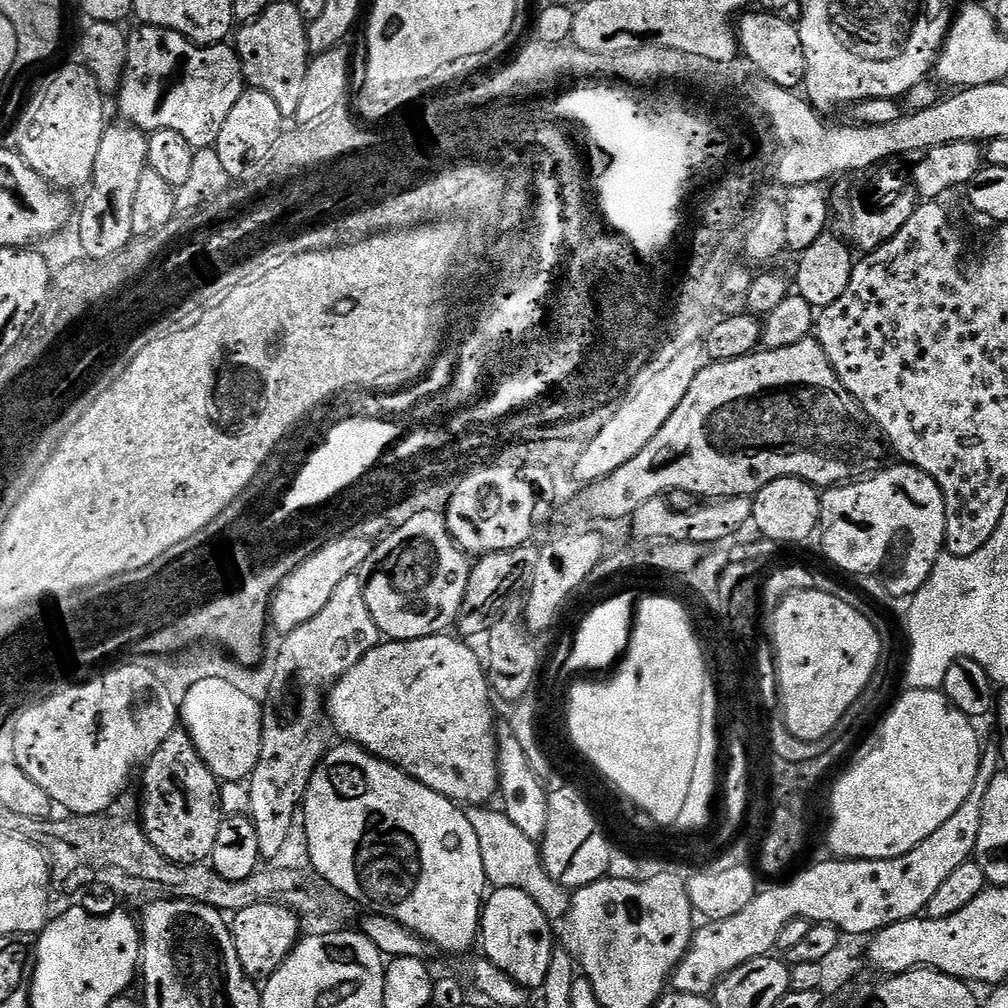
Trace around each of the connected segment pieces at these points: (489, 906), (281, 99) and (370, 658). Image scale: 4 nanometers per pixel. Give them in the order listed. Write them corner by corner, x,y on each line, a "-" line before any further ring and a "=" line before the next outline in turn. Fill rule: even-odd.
495,888
487,893
480,909
480,926
478,929
478,948
481,948
483,959
490,961
498,970
506,973
508,977
529,990
539,989
544,983
548,965
548,925
550,919
547,914
530,898
529,894
518,889
=
273,2
257,20
247,21
241,28
244,29
241,32
239,29
234,36
234,51
240,59
240,69
247,87
262,94
270,94
278,106
278,114
286,118
295,117
310,59
308,24
302,14
295,3
=
437,634
417,640
393,640
377,644
331,685
326,696
326,716
328,712
333,726
344,735
341,737
345,741
359,744
378,759
396,765
447,800
454,800
461,806
484,806
498,792
498,738
492,734
494,700
479,655
475,651
472,653
464,645
467,643
463,639
448,635

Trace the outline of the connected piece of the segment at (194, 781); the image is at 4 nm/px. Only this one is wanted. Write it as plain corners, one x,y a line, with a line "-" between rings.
183,730
171,732
158,746
156,753
143,765
144,781
140,784
140,816
146,838
166,859
175,864
203,864
214,850
214,837
222,819
218,799
218,781
216,775
204,764
204,759
196,755
196,748
191,744
188,733

